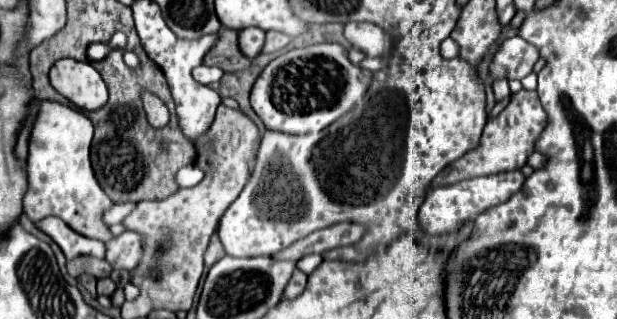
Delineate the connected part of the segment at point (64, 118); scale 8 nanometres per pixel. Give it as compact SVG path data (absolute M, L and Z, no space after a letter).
M40 101L40 111L30 135L30 153L26 161L28 193L24 195L24 213L38 223L44 217L56 215L76 233L98 239L102 243L114 239L102 215L114 203L98 185L90 165L92 121L78 109L54 101Z

